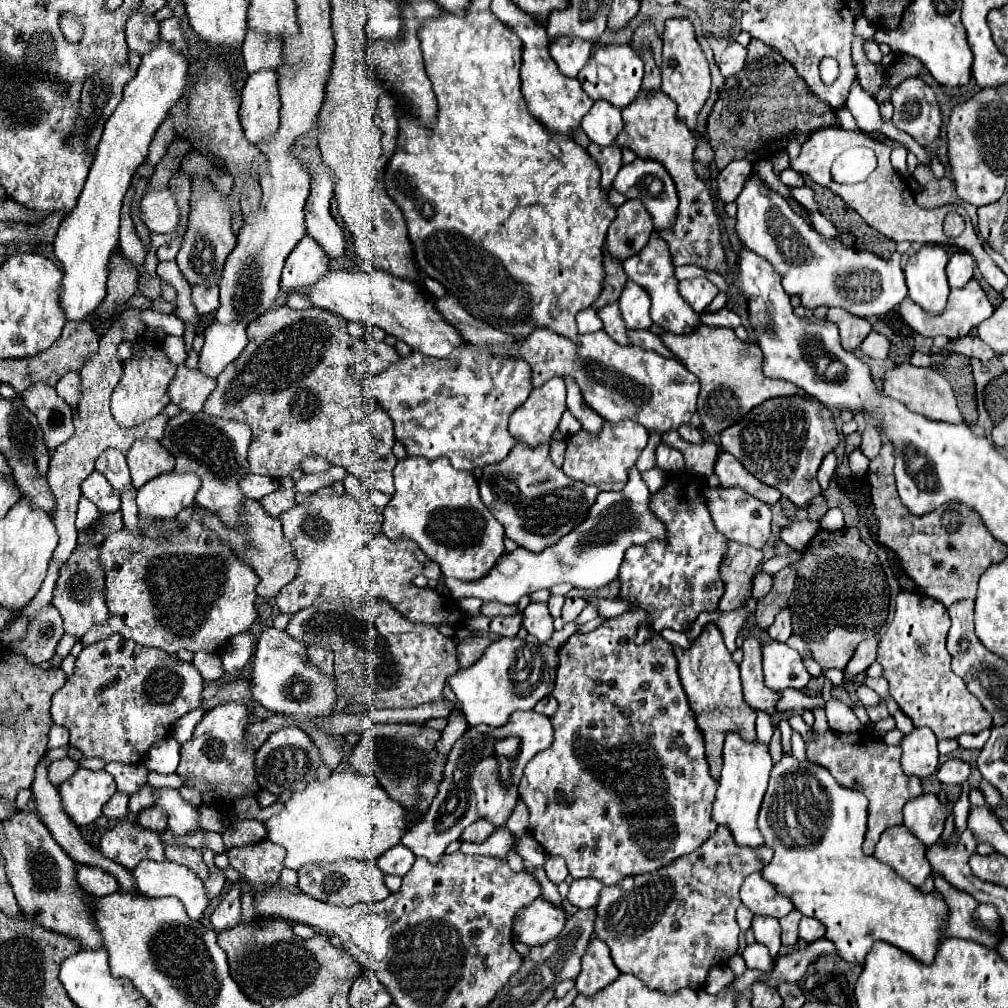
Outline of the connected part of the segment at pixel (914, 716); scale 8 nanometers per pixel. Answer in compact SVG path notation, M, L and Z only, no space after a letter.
M902 590L896 600L896 616L882 636L876 656L876 662L882 664L884 678L890 684L890 694L900 710L916 728L930 728L938 740L978 734L992 728L990 712L984 710L980 700L968 692L962 678L958 678L950 668L950 654L946 650L948 630L948 610L940 602Z

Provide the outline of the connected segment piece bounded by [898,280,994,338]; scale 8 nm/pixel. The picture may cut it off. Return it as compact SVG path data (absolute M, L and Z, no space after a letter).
M970 280L970 282L968 282L964 288L960 288L960 290L952 290L952 292L950 292L950 298L948 298L948 306L946 306L944 312L938 314L938 316L926 314L926 312L920 310L920 306L916 306L910 298L906 298L906 300L900 304L900 308L898 308L898 314L902 316L902 320L904 320L910 328L914 328L914 330L920 332L922 336L930 336L930 338L940 336L940 334L944 334L944 336L948 336L948 338L966 336L974 326L978 326L982 320L990 318L992 312L994 312L992 302L988 300L988 296L984 294L984 290L980 288L980 284L978 284L976 280Z

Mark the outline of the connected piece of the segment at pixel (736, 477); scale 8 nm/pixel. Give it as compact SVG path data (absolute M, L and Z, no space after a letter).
M720 452L716 466L714 466L714 474L720 482L720 486L738 486L744 492L756 496L758 500L766 502L768 506L776 504L780 500L780 492L772 490L770 486L764 486L760 480L752 478L752 474L748 474L748 470L744 470L744 466L740 466L740 462L736 462L736 458L732 458L732 454L728 452Z

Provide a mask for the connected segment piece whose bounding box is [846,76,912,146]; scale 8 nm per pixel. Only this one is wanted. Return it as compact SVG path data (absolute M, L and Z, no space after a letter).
M856 76L854 82L852 82L850 96L848 96L848 100L846 100L846 108L852 112L852 116L856 118L856 122L860 124L862 130L866 130L866 132L878 130L878 132L884 132L884 134L886 134L888 138L892 138L892 140L902 142L904 146L910 146L910 144L912 144L912 138L908 138L906 134L900 134L900 132L892 126L892 122L882 122L878 104L876 104L874 98L860 86L858 76Z

